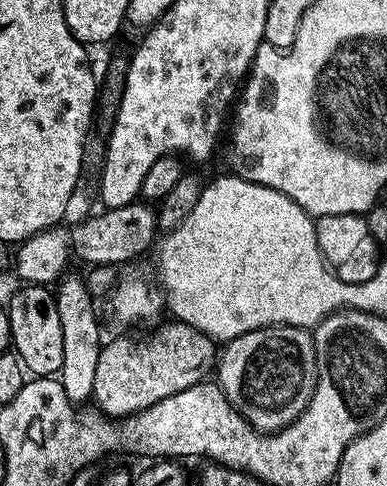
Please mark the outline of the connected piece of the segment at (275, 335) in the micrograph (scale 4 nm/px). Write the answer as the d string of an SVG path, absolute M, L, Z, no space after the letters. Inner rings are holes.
M293 324L261 326L258 330L244 332L240 336L229 339L223 346L226 347L223 350L221 347L216 358L216 370L218 366L216 383L232 404L232 408L248 425L263 432L282 430L306 411L312 400L312 392L316 388L318 375L314 336L309 329Z

